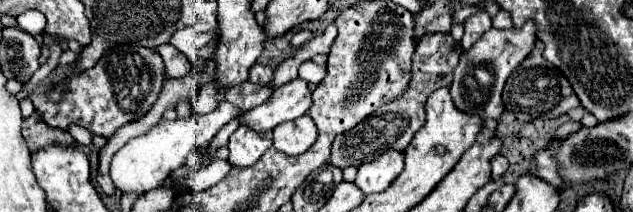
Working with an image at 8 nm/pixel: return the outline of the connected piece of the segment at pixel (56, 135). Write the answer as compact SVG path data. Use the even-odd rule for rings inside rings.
M34 112L28 120L22 124L22 136L30 148L30 152L36 152L48 144L74 144L74 138L66 130L50 128L44 120L40 120L40 114Z

